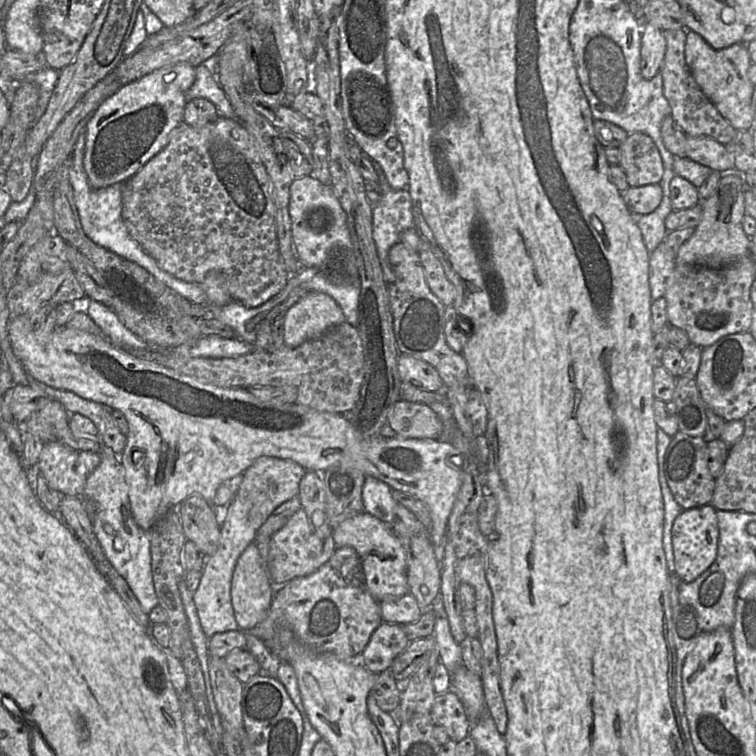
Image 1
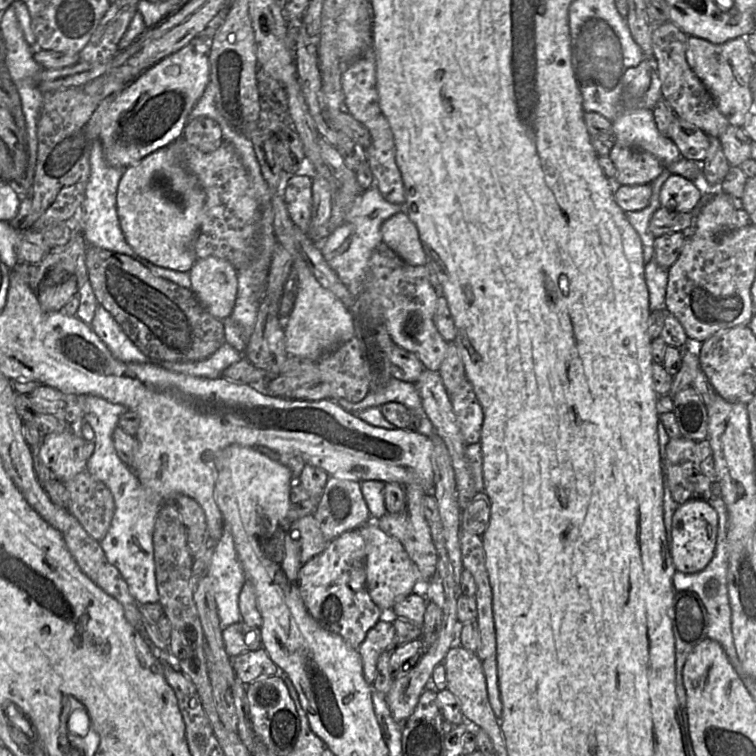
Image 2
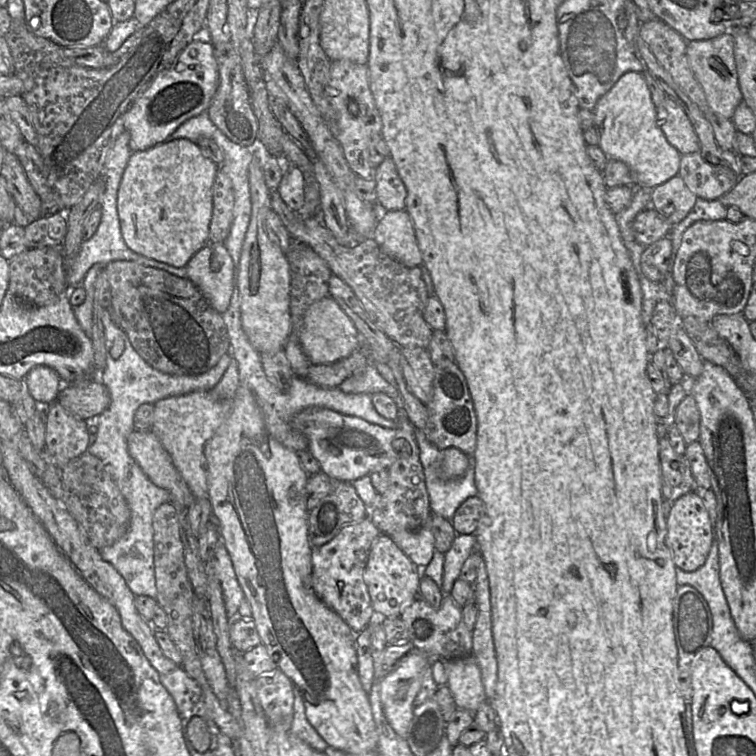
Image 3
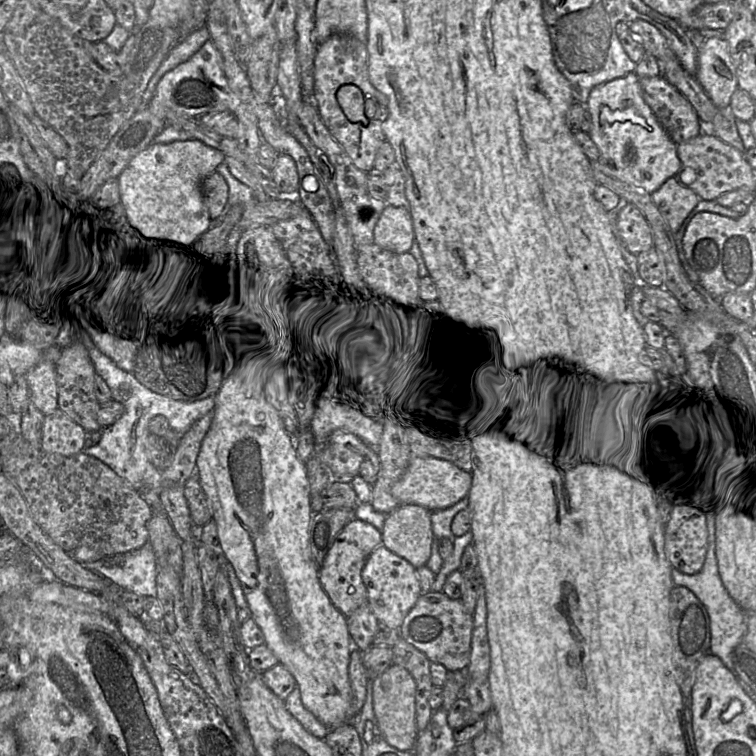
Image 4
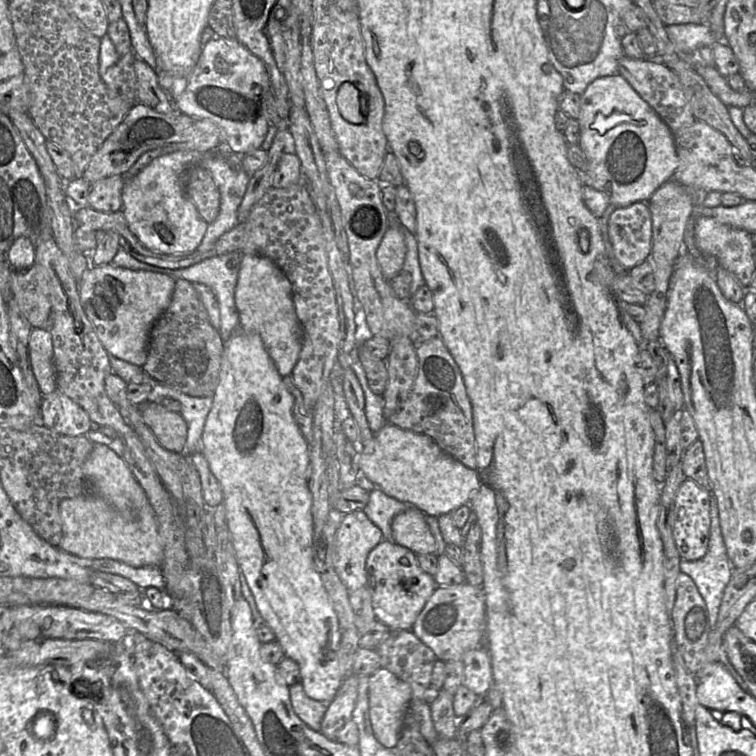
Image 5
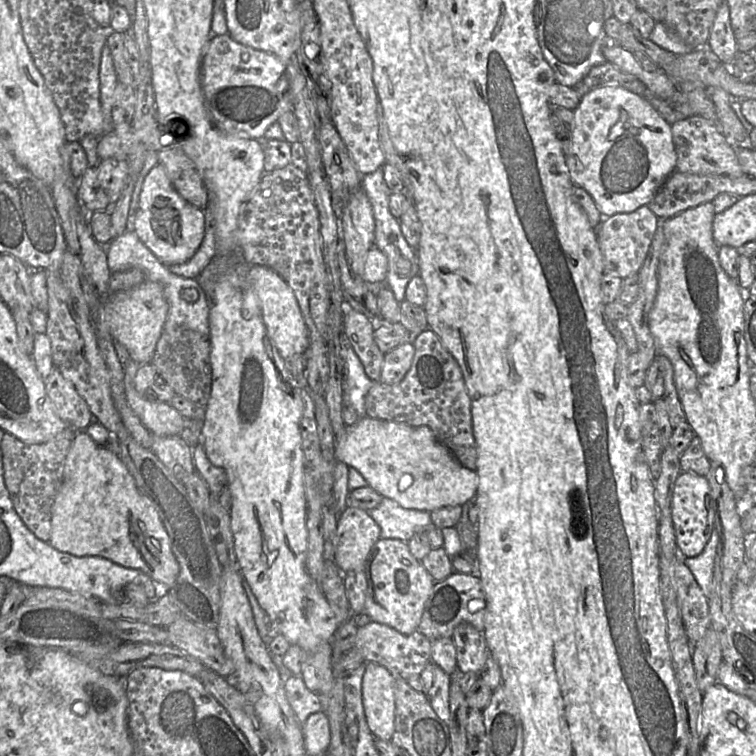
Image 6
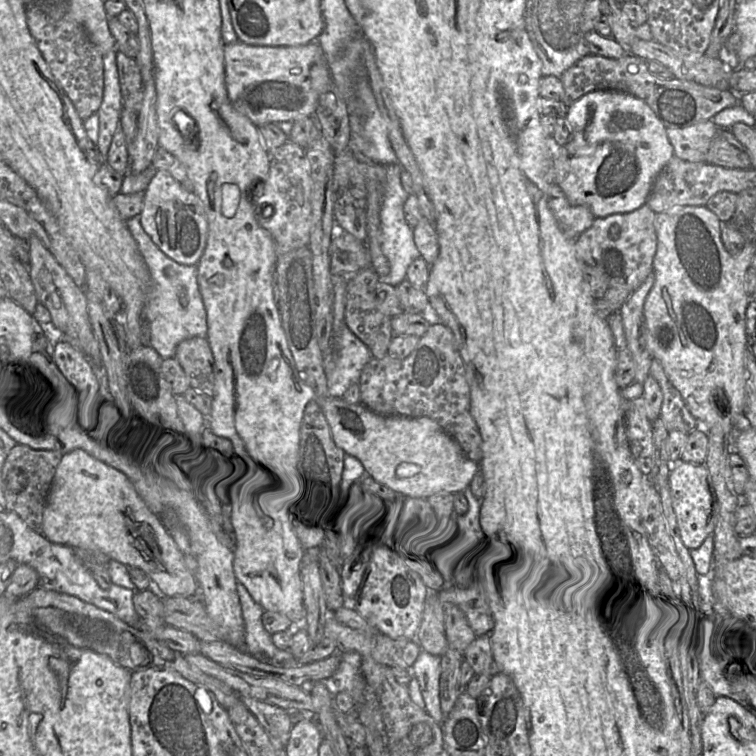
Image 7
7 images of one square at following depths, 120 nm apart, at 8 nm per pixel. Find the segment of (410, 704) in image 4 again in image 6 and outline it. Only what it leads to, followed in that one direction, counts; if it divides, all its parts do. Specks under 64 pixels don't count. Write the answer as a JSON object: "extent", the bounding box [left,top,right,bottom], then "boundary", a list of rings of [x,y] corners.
{"extent":[362,662,395,740],"boundary":[[[367,662],[362,678],[362,702],[367,725],[377,739],[391,740],[394,733],[395,676],[383,666]]]}

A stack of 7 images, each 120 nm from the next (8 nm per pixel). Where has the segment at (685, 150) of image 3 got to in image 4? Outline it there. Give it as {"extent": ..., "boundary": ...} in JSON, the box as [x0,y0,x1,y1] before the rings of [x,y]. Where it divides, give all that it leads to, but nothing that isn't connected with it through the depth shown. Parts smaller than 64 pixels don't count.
{"extent":[639,75,702,144],"boundary":[[[663,75],[641,77],[639,83],[644,101],[675,144],[702,132],[701,121],[689,100]]]}

